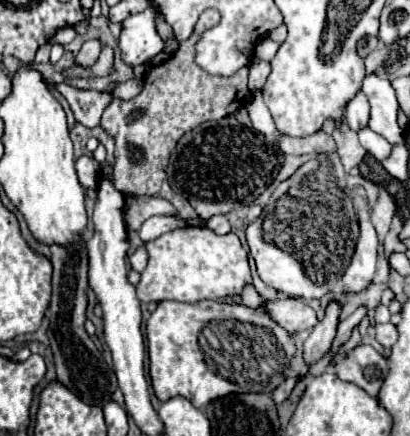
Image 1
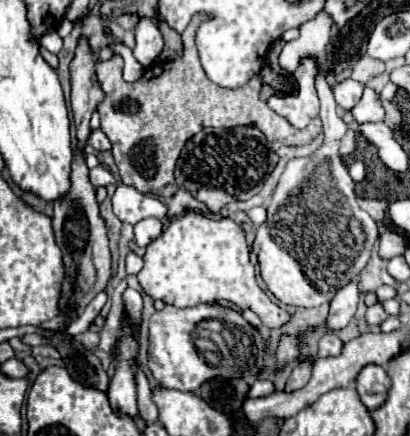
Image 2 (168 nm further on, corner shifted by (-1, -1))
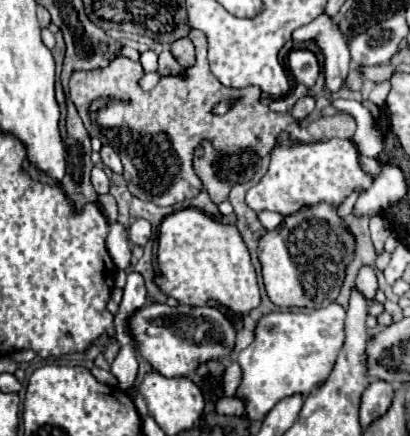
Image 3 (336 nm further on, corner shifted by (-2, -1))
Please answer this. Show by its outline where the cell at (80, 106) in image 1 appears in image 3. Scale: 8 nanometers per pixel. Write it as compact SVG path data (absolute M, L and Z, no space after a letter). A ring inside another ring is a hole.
M103 146L99 154L101 154L103 164L105 164L105 166L109 166L113 172L121 172L121 170L123 170L121 160L119 160L119 154L117 154L117 152L115 152L111 146Z

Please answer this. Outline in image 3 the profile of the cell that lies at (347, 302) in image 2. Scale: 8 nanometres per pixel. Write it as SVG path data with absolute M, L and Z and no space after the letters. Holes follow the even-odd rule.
M331 302L327 308L319 308L311 314L303 312L277 312L261 318L255 330L255 340L239 352L239 364L243 370L243 382L237 390L247 402L247 418L263 418L275 402L295 392L309 396L331 372L335 364L339 346L345 340L345 308L337 302Z

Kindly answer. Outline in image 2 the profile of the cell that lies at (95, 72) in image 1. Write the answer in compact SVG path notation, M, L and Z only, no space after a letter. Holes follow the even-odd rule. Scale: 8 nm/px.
M196 16L188 28L184 30L182 34L182 40L184 40L184 54L178 58L178 60L170 60L170 62L160 62L160 64L154 64L152 68L146 70L146 74L134 82L134 84L128 84L122 80L122 56L116 54L112 56L110 60L106 62L98 62L96 64L96 78L98 78L98 84L104 92L104 98L102 102L96 106L96 112L100 116L100 130L108 136L108 140L112 142L112 154L114 154L114 160L118 164L118 170L120 170L120 176L122 176L122 182L126 186L134 186L138 192L142 194L154 194L154 196L160 196L160 198L168 198L168 196L174 196L180 188L178 184L174 182L174 166L180 158L180 152L182 152L182 146L194 136L198 134L198 130L202 128L208 128L208 126L214 126L214 128L234 128L234 126L256 126L258 130L262 130L266 134L266 138L270 142L280 142L288 136L290 132L290 124L280 118L278 114L274 114L274 110L268 108L266 102L260 100L260 88L262 88L262 82L260 78L252 78L246 88L238 88L238 90L230 90L230 88L220 88L218 84L214 84L212 80L208 80L208 76L204 74L202 66L200 66L200 58L198 58L198 50L196 50L196 44L194 44L194 36L196 36L196 30L198 30L198 22L202 22L204 16ZM108 102L112 102L114 106L116 104L138 104L138 112L130 114L130 112L124 112L124 110L118 110L114 106L108 106Z

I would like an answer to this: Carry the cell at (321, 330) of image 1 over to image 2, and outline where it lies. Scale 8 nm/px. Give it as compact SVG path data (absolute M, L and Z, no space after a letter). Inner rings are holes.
M302 360L290 374L290 378L286 380L286 388L284 392L294 392L294 390L300 390L306 386L306 382L310 380L310 364L308 360Z

